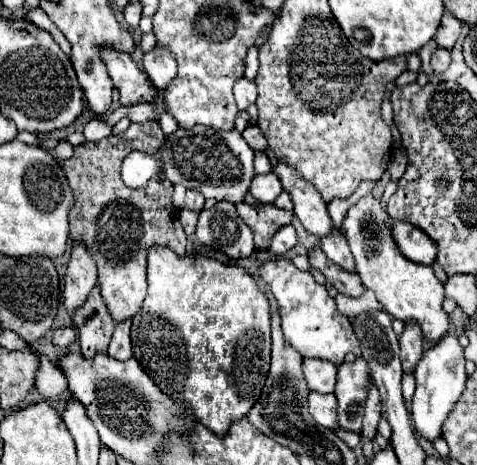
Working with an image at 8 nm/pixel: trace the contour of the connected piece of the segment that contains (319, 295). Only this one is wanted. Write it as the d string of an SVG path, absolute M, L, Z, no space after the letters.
M289 258L265 260L259 266L261 280L271 288L281 314L281 326L285 340L303 356L303 358L319 358L329 360L333 364L341 364L349 354L359 356L359 340L353 334L349 318L337 312L335 300L329 296L327 288L317 284L309 272L295 268Z

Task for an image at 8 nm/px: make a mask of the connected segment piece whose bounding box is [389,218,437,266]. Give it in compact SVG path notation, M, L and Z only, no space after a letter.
M389 218L389 228L397 248L407 260L417 264L427 264L427 266L435 260L437 246L429 240L429 236L425 236L425 232L413 228L413 224L409 222L393 220L393 218Z

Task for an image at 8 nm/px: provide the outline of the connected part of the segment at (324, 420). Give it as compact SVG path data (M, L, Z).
M309 392L309 412L315 418L317 424L335 430L337 428L337 400L335 394L319 394L319 392Z

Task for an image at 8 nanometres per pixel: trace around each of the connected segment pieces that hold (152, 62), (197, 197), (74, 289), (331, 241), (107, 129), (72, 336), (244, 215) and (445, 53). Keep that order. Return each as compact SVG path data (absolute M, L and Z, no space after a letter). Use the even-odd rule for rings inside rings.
M153 48L149 54L143 56L143 70L153 84L157 92L163 92L165 86L175 78L177 64L173 56L169 56L169 50L165 48Z
M193 190L187 192L187 196L185 196L185 208L187 210L201 212L203 210L203 204L205 204L205 198L201 196L201 192L193 192Z
M73 246L71 262L65 274L65 292L63 292L65 308L71 318L85 304L95 284L97 284L97 268L91 256L85 252L85 246Z
M335 232L333 236L321 240L321 248L323 248L323 252L327 254L327 258L333 260L337 266L345 268L347 272L355 272L353 254L351 254L351 250L349 250L349 246L347 246L347 240L345 240L339 232Z
M99 118L91 120L91 122L83 128L83 136L85 136L85 140L89 140L89 142L99 142L99 140L107 138L109 134L111 134L111 126L107 126L105 122L101 122Z
M57 328L53 334L53 344L59 350L69 350L75 340L77 340L77 334L73 328Z
M237 202L237 214L241 216L241 220L255 232L255 246L257 250L267 250L269 240L273 236L273 232L285 224L291 222L293 212L281 210L273 204L265 206L265 204L245 204L245 202Z
M437 48L437 50L433 52L431 66L433 66L433 70L435 70L437 74L439 74L439 72L445 72L445 68L449 66L449 62L451 62L451 52L449 52L449 50Z

